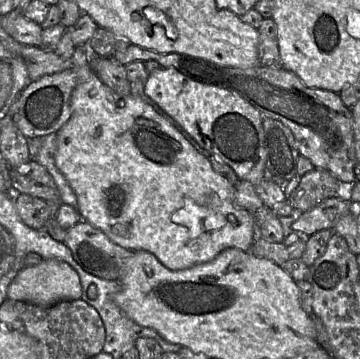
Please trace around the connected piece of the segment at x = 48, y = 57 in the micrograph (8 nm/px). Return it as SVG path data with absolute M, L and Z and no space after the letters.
M22 46L21 55L28 70L29 81L73 67L72 59L65 60L54 51L45 52L38 46Z

